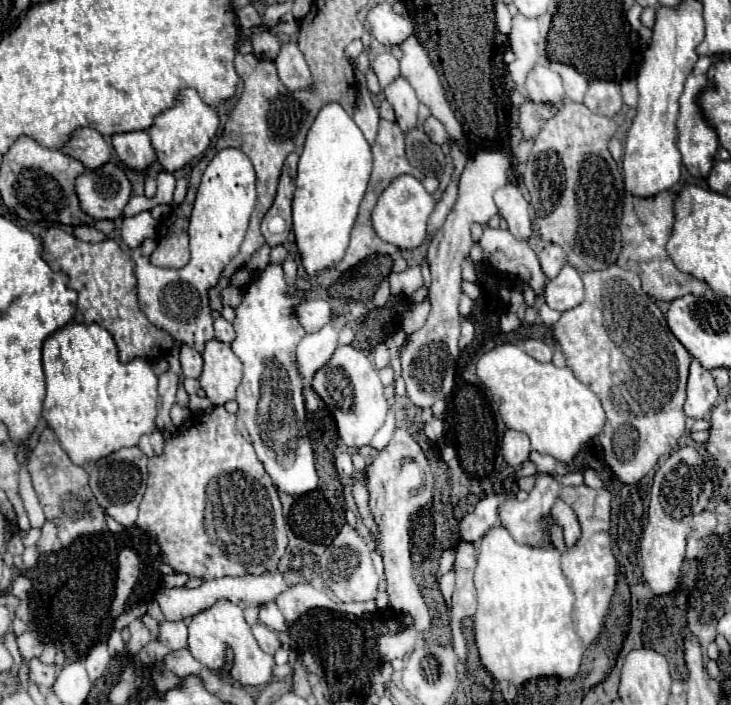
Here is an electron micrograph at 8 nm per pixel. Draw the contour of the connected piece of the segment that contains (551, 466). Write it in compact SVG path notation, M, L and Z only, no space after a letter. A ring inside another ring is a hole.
M531 451L529 459L535 463L537 473L549 473L549 475L553 475L553 471L555 471L555 459L553 459L553 457L541 455L541 453L537 453L537 451Z

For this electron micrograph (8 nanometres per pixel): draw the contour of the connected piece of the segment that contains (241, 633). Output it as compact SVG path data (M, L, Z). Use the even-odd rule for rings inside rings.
M219 599L215 605L193 615L193 619L189 623L189 651L205 667L221 671L221 665L225 663L227 645L231 645L235 651L235 663L231 669L233 679L237 679L243 685L265 685L273 679L275 661L271 655L265 655L265 651L259 649L259 645L251 633L251 627L247 625L247 621L243 617L243 609L227 599Z

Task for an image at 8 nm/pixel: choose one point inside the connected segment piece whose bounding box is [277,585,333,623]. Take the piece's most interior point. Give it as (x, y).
(296, 600)

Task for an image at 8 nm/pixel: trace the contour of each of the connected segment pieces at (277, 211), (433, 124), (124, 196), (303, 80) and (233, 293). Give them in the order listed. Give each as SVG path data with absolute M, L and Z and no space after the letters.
M291 153L287 157L281 179L279 179L275 203L267 211L267 215L263 217L263 223L261 223L261 233L269 247L283 245L291 231L291 201L293 201L293 191L295 191L297 161L299 161L297 153Z
M429 117L429 119L425 121L423 131L425 131L425 133L429 135L429 139L431 139L433 143L437 143L437 145L443 145L443 143L447 141L447 131L445 131L443 123L441 123L439 119L435 119L435 117Z
M105 163L95 171L85 171L75 179L75 191L81 211L93 219L117 219L131 195L131 183L123 169L115 163Z
M293 41L283 43L281 53L275 59L275 65L279 71L279 79L287 89L299 91L299 89L309 89L313 85L309 67L307 67L305 57L301 55L297 43L293 43Z
M229 285L221 295L223 295L223 305L229 305L235 309L241 303L241 289L237 289L233 285Z

